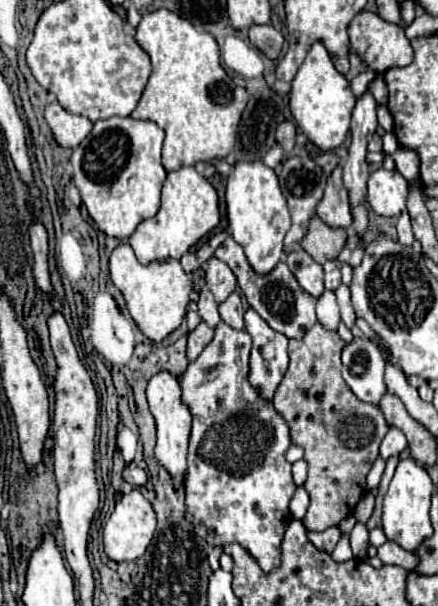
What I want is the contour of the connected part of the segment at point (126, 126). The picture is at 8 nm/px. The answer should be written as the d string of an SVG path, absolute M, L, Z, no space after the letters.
M110 117L104 121L96 121L90 135L72 151L72 183L78 187L82 203L86 205L92 221L108 237L128 239L138 227L138 223L158 213L160 189L166 181L166 169L160 163L162 141L164 133L152 121L134 121L132 117Z

